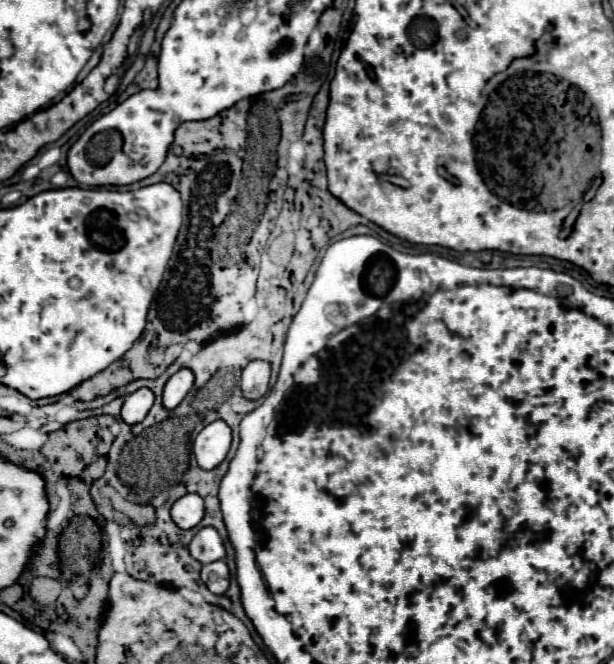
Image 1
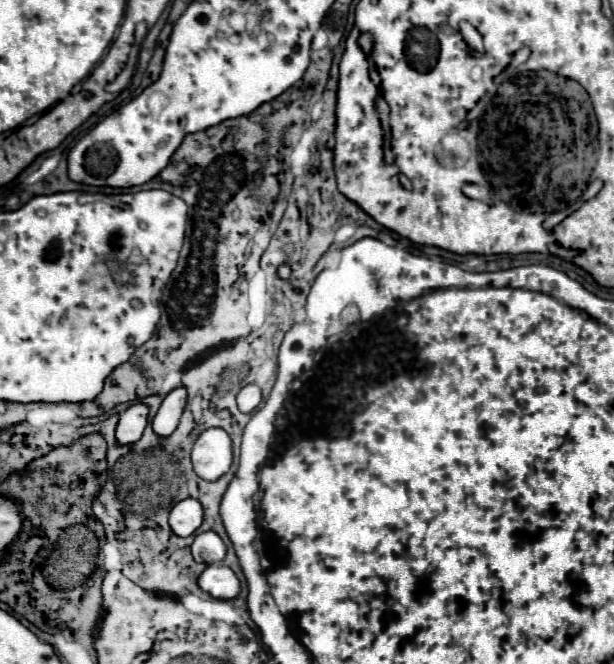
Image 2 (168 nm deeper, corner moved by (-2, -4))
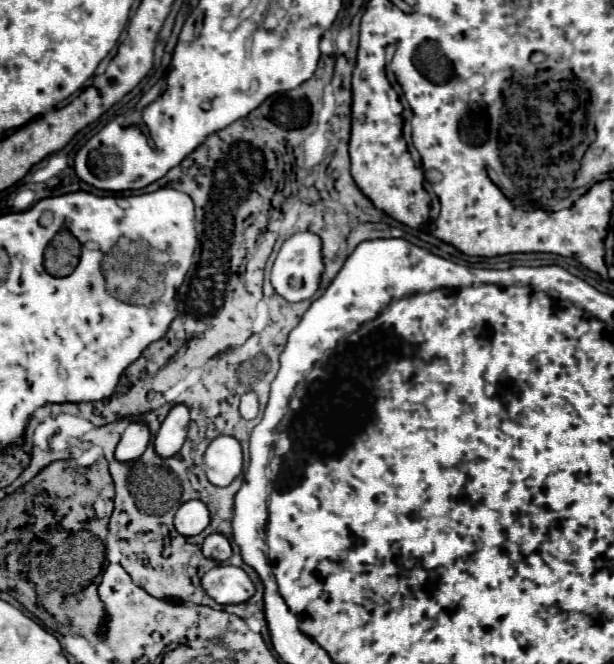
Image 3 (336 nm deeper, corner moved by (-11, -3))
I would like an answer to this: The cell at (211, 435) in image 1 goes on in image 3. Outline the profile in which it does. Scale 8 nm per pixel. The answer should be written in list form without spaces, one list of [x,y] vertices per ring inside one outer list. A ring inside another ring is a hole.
[[[230,435],[216,437],[204,453],[204,463],[206,477],[212,485],[218,487],[230,485],[234,477],[240,475],[242,471],[242,449],[238,439]]]

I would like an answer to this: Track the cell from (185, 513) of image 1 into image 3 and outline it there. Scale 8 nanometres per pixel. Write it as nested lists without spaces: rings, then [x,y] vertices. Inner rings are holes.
[[[198,499],[196,501],[186,501],[176,511],[176,517],[174,517],[176,531],[184,537],[192,537],[192,535],[202,533],[208,527],[208,523],[210,523],[208,507]]]

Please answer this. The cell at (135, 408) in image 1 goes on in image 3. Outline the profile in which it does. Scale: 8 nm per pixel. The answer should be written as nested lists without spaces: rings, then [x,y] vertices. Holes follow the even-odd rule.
[[[132,421],[126,431],[122,433],[122,439],[116,447],[116,459],[118,461],[134,461],[138,459],[146,445],[150,441],[150,429],[146,423],[140,423],[140,421]]]

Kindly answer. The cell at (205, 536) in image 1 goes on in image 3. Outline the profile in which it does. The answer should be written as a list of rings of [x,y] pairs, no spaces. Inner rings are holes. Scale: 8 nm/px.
[[[212,533],[204,539],[202,553],[204,557],[214,559],[214,561],[226,561],[232,555],[232,547],[230,547],[230,541],[222,533]]]

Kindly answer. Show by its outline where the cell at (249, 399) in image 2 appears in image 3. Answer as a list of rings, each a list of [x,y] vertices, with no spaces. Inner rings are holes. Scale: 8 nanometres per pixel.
[[[252,391],[244,393],[242,403],[240,403],[240,415],[244,419],[254,419],[258,415],[258,411],[260,411],[260,403],[258,403],[256,393],[252,393]]]

